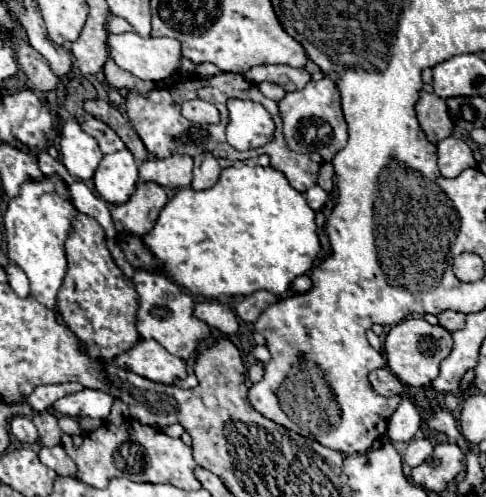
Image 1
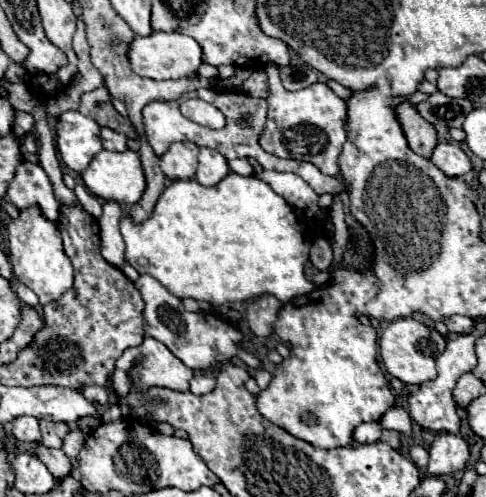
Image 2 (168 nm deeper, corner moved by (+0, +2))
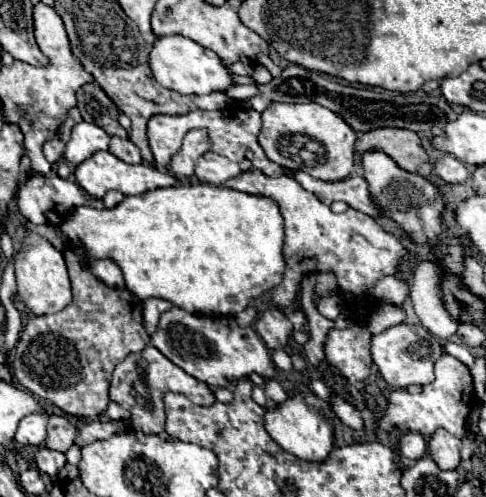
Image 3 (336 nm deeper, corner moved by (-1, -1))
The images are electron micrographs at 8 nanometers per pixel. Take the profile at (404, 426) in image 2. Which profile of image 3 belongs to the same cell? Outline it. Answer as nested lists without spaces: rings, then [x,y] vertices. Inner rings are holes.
[[[405,431],[401,441],[399,441],[399,449],[401,449],[401,455],[407,459],[421,459],[427,451],[427,445],[419,433]]]

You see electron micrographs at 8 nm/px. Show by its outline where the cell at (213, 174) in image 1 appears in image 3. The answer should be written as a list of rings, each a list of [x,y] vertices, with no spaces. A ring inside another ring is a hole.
[[[207,151],[205,155],[201,155],[201,159],[197,161],[195,167],[195,177],[201,183],[209,183],[209,185],[223,185],[227,179],[239,175],[239,163],[229,161],[223,155],[217,155],[213,151]]]

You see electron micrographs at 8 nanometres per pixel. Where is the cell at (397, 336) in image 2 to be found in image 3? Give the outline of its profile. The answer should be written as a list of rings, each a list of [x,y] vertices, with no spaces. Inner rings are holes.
[[[399,323],[371,339],[371,355],[373,355],[373,363],[379,367],[379,373],[383,375],[383,379],[391,387],[399,389],[399,387],[407,387],[413,383],[415,385],[431,383],[435,379],[433,365],[443,355],[443,347],[441,347],[441,339],[437,339],[425,327]]]

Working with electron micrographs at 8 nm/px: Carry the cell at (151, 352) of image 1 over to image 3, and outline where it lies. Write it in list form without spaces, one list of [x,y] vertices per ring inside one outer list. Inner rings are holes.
[[[147,345],[139,353],[129,353],[113,371],[111,379],[111,399],[117,401],[123,409],[131,413],[129,423],[133,429],[139,429],[143,433],[161,433],[163,423],[165,423],[165,413],[163,413],[163,395],[167,391],[173,393],[183,393],[187,395],[195,405],[211,405],[215,401],[211,389],[203,383],[197,381],[195,377],[187,375],[181,367],[171,363],[161,351],[157,351],[153,345]]]

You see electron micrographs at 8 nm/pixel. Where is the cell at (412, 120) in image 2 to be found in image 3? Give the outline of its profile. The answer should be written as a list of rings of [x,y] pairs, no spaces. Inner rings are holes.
[[[379,127],[377,131],[367,131],[357,139],[355,153],[365,153],[369,149],[381,149],[397,161],[407,171],[431,175],[433,165],[421,143],[421,137],[415,131],[405,131],[397,127]]]

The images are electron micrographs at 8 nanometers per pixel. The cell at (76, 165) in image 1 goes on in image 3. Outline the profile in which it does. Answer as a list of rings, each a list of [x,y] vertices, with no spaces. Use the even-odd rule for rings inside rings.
[[[81,121],[71,129],[71,139],[65,145],[63,157],[71,165],[79,165],[93,153],[105,151],[107,147],[109,147],[109,135],[101,127]]]

